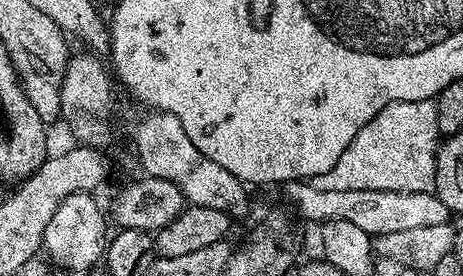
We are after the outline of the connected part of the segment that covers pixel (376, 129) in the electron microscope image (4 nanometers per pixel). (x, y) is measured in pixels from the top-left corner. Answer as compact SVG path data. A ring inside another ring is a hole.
M434 100L397 101L364 123L364 127L356 131L356 139L344 147L344 155L336 159L336 167L332 167L332 171L324 171L324 175L316 175L312 183L320 191L371 189L429 193L436 183L439 148Z

